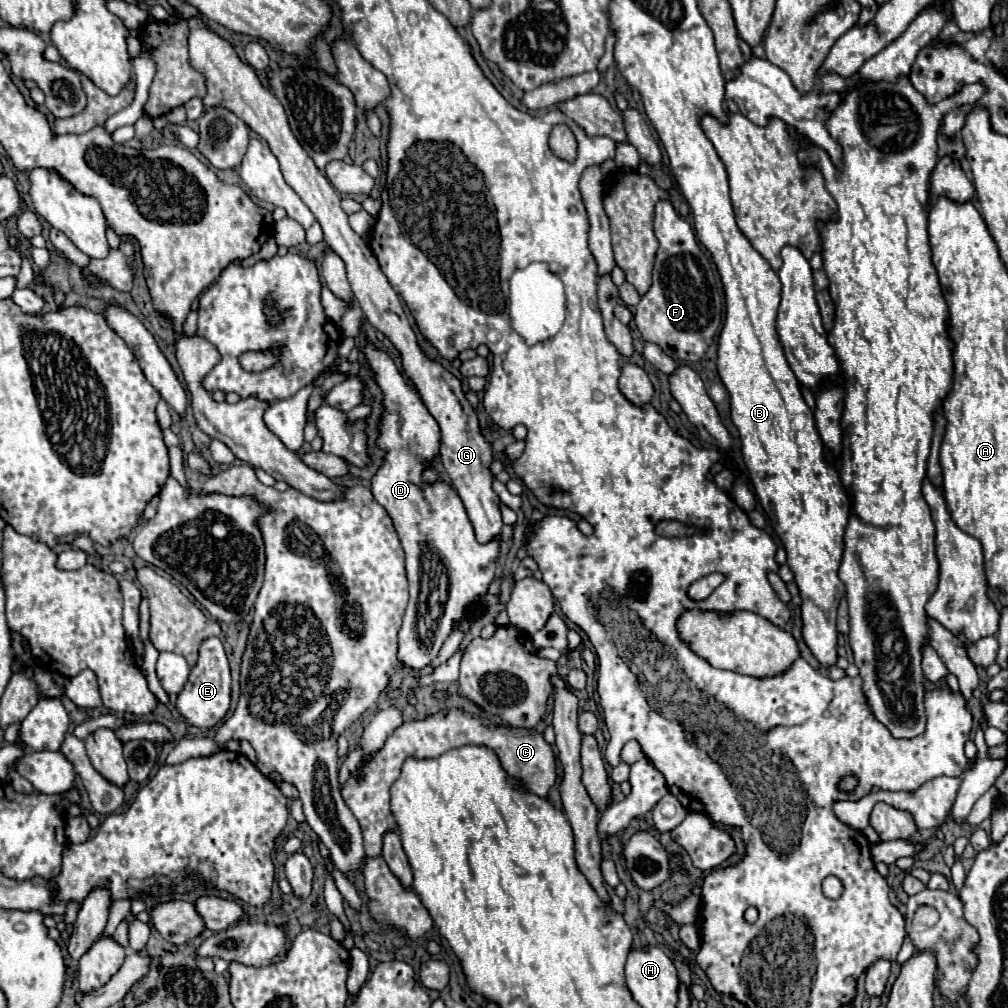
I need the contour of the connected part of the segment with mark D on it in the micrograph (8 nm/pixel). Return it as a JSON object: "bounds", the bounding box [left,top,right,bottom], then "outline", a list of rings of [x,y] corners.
{"bounds":[363,340,499,670],"outline":[[[369,340],[363,348],[365,360],[369,362],[369,368],[375,374],[375,382],[383,392],[383,414],[379,420],[379,438],[375,440],[377,448],[385,452],[385,458],[381,466],[377,468],[375,476],[371,478],[371,492],[375,500],[389,512],[395,530],[399,534],[401,546],[405,550],[405,566],[407,566],[407,580],[409,580],[409,606],[403,616],[403,626],[399,630],[399,660],[413,668],[421,670],[429,666],[429,662],[437,656],[441,644],[451,634],[453,622],[463,618],[467,612],[467,606],[471,602],[477,602],[485,592],[491,580],[495,578],[495,562],[499,558],[499,542],[491,540],[487,544],[479,544],[471,526],[471,520],[465,512],[465,506],[455,492],[455,488],[445,482],[423,482],[423,470],[427,466],[437,466],[439,446],[441,446],[441,432],[437,420],[429,414],[425,408],[419,392],[411,382],[401,374],[395,366],[395,362],[389,358],[387,352],[373,346]]]}

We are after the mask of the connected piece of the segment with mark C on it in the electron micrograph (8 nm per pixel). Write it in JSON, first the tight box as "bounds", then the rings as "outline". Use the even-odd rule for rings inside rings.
{"bounds":[341,710,555,856],"outline":[[[443,710],[435,716],[429,716],[419,722],[405,722],[399,726],[385,742],[385,746],[371,758],[369,764],[363,766],[363,774],[351,774],[341,796],[353,816],[359,820],[363,830],[363,846],[367,856],[381,856],[383,834],[387,830],[395,830],[395,818],[389,810],[389,786],[399,778],[401,764],[407,756],[415,758],[435,758],[451,748],[459,748],[465,744],[483,744],[497,752],[503,768],[513,778],[521,778],[521,782],[537,796],[547,796],[549,788],[555,784],[555,756],[551,746],[537,732],[513,730],[507,726],[493,724],[489,720],[465,714],[461,710]]]}

